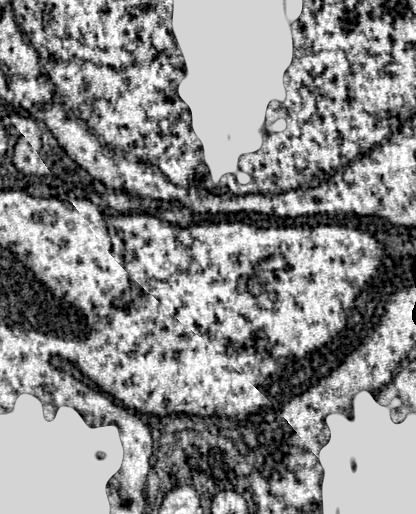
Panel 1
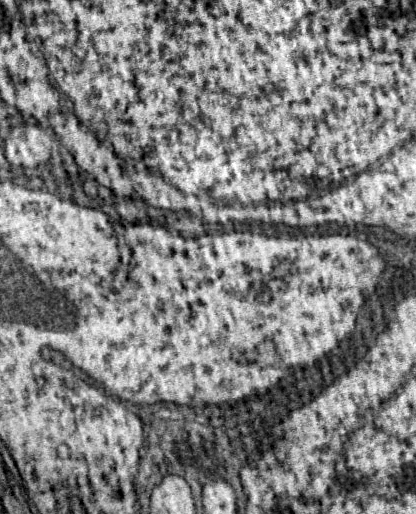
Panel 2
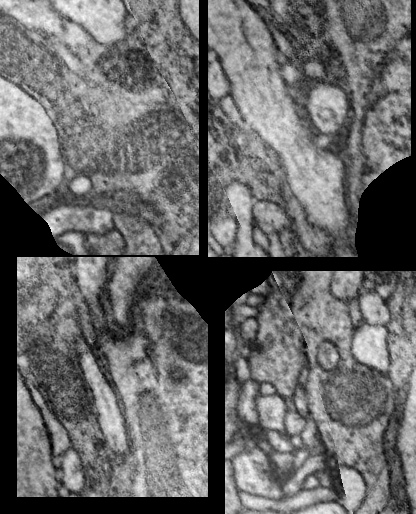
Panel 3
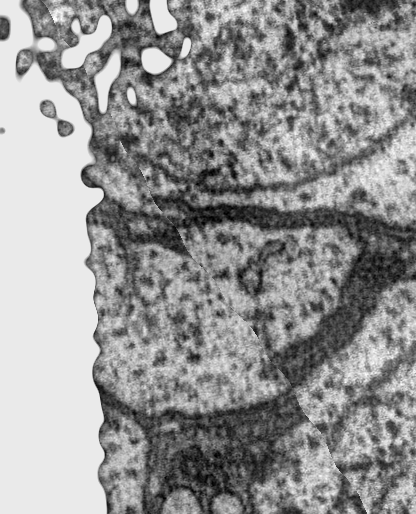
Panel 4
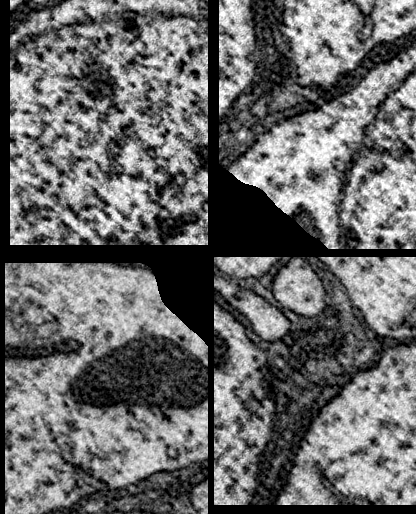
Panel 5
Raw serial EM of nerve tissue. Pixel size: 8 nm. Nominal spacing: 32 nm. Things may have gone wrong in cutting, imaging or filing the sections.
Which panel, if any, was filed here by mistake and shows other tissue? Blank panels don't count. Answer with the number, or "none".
3

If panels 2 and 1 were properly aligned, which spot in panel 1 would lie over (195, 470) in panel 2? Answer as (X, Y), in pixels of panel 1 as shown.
(205, 479)

